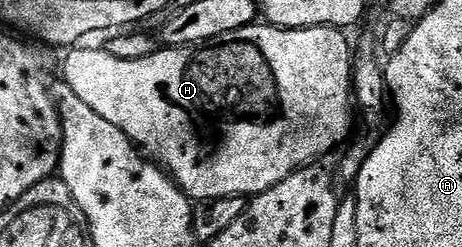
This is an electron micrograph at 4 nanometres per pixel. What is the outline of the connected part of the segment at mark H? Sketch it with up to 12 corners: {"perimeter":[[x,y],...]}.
{"perimeter":[[255,23],[60,77],[195,202],[351,136],[327,25]]}

